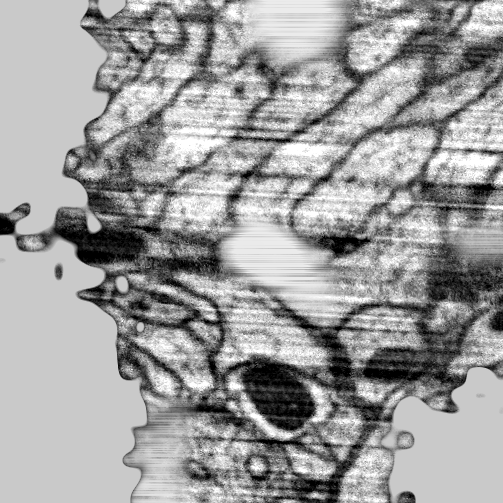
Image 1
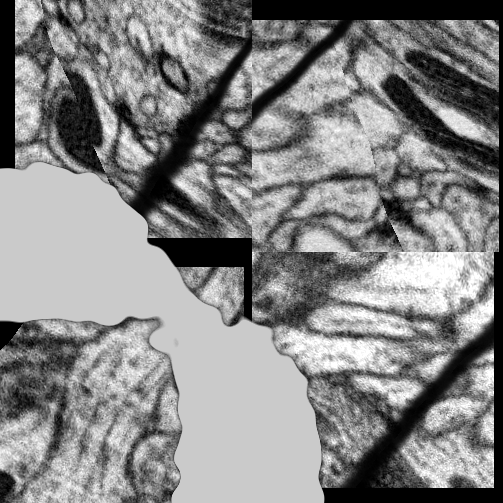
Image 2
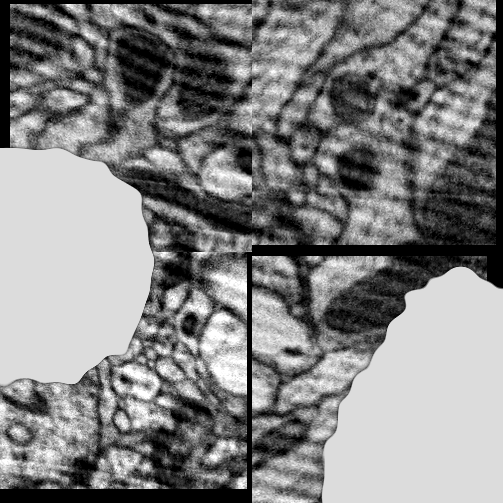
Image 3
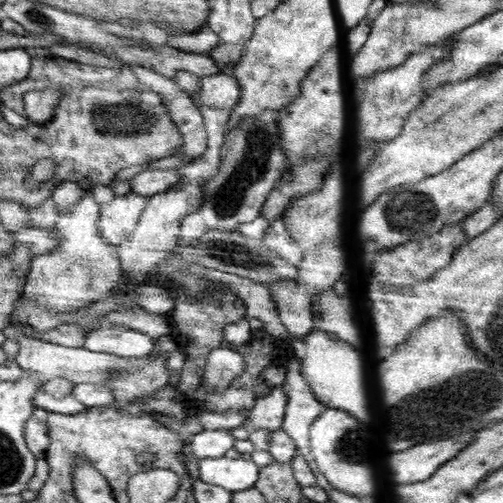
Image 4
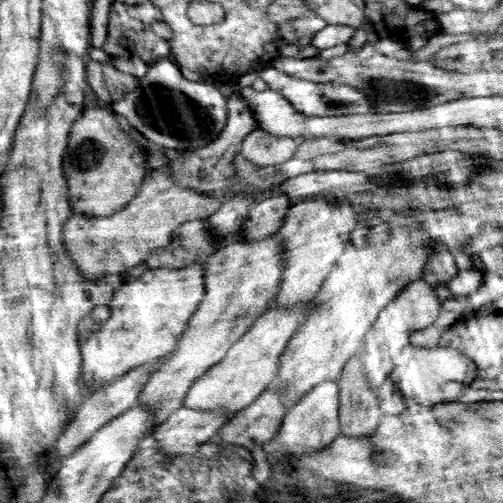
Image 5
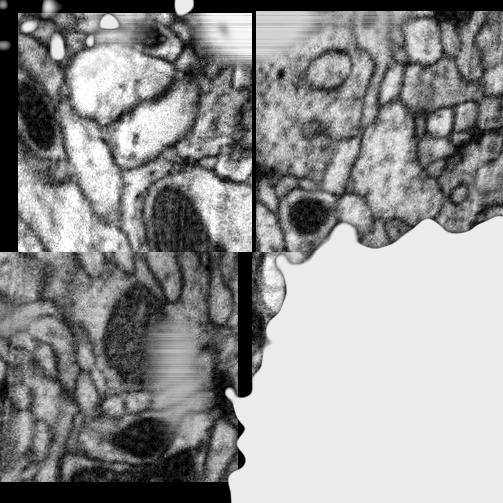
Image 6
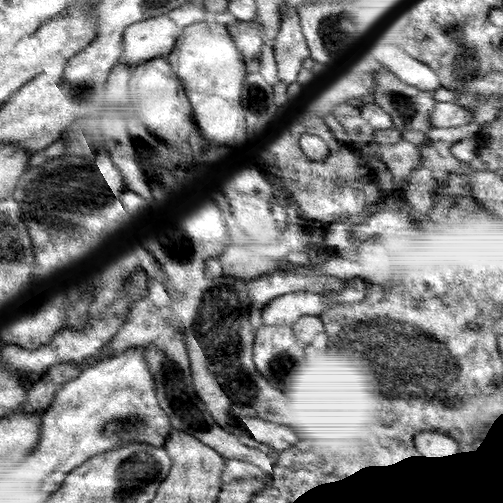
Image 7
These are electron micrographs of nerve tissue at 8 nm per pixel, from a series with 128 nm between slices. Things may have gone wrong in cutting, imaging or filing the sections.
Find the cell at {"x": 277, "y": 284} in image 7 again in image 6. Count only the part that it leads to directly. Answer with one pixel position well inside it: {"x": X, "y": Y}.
{"x": 50, "y": 330}

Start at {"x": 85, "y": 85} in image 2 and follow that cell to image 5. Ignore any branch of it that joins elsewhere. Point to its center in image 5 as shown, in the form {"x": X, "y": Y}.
{"x": 168, "y": 108}

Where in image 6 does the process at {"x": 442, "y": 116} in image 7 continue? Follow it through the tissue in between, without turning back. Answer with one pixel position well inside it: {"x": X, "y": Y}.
{"x": 422, "y": 39}

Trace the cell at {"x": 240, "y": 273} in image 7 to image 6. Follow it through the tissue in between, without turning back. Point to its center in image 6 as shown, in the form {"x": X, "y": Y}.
{"x": 51, "y": 404}

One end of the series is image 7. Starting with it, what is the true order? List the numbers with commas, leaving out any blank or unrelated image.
7, 6, 3, 4, 1, 5, 2

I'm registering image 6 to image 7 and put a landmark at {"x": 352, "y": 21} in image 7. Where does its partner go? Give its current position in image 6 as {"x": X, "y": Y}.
{"x": 285, "y": 206}

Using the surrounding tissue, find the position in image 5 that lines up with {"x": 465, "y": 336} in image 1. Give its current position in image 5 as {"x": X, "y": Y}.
{"x": 5, "y": 214}

